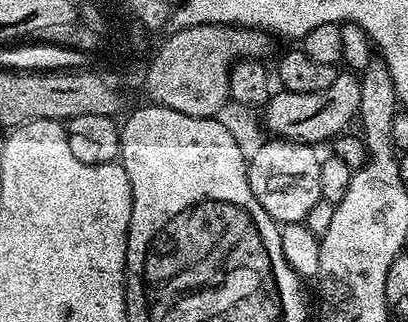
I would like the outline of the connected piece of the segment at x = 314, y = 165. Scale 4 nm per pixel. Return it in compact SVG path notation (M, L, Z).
M269 139L258 154L248 161L248 181L254 198L262 202L262 210L270 214L277 224L299 224L310 214L314 202L320 198L320 162L317 149L311 144L299 144L296 140Z

